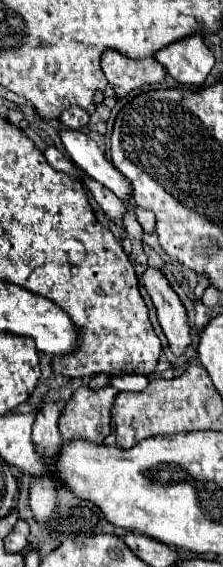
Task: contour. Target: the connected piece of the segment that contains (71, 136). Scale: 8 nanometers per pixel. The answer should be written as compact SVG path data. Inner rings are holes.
M64 129L60 135L68 155L72 161L94 181L102 183L106 189L110 189L120 199L132 197L132 185L130 181L114 167L114 163L104 155L104 151L96 145L96 141L86 135L84 131L72 131Z

